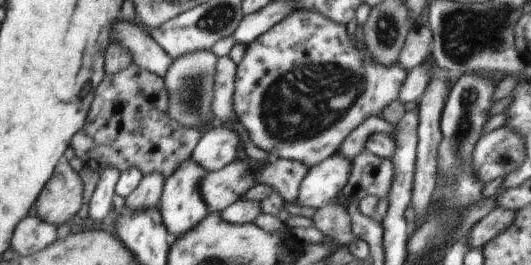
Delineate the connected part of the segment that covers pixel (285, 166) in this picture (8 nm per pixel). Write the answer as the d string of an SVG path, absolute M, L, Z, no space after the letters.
M241 140L237 152L238 158L235 161L249 159L254 162L254 169L258 172L256 184L263 183L272 186L281 199L295 204L298 197L299 185L308 171L306 164L289 159L272 158L269 164L257 165L256 160L244 155Z

